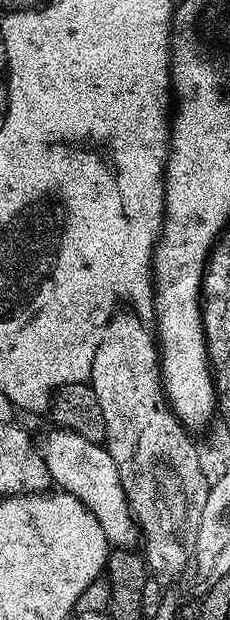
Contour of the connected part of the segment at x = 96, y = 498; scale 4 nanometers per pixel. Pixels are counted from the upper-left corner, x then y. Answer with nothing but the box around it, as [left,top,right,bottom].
[39,428,139,548]

